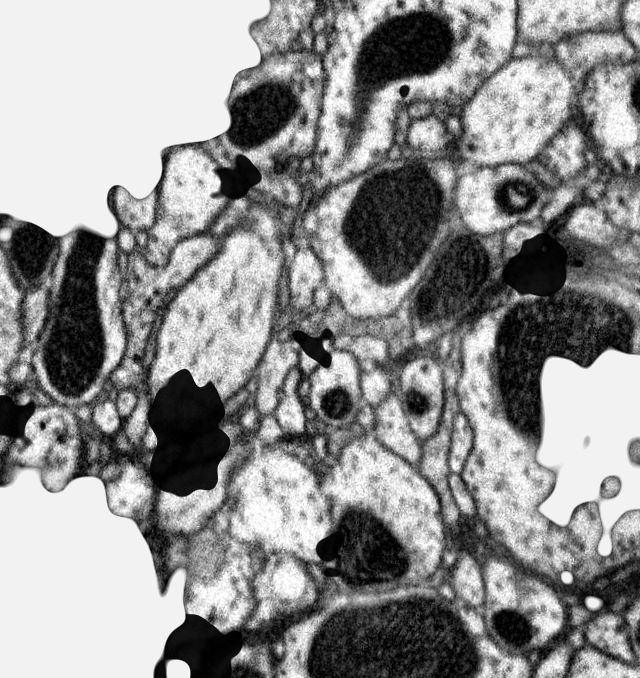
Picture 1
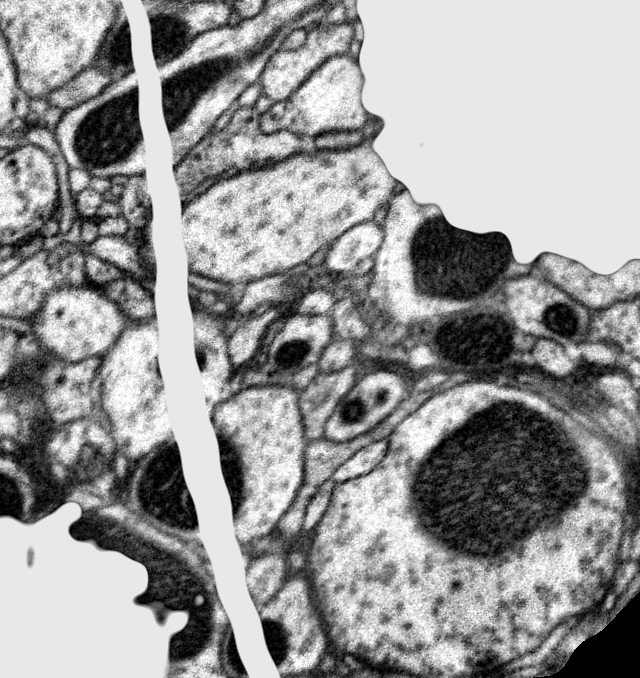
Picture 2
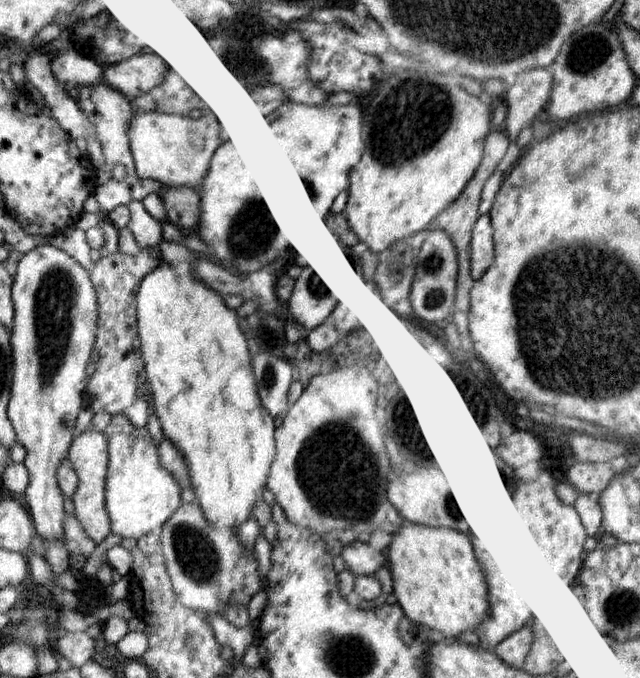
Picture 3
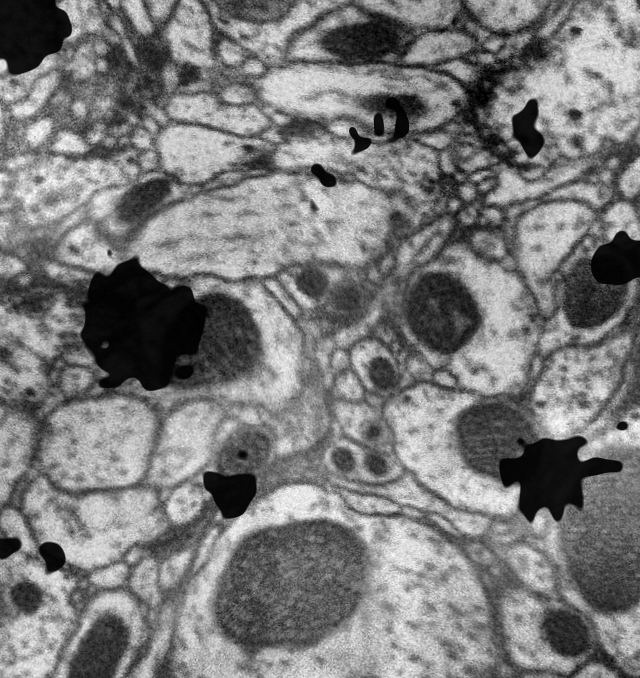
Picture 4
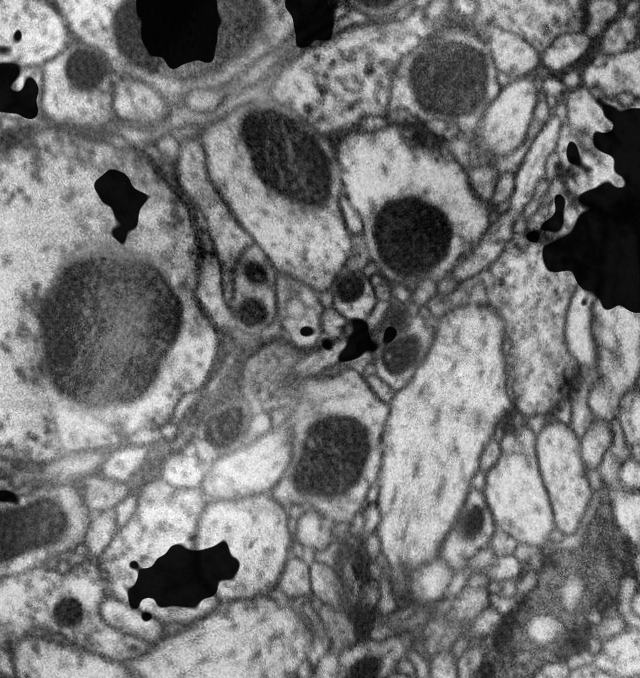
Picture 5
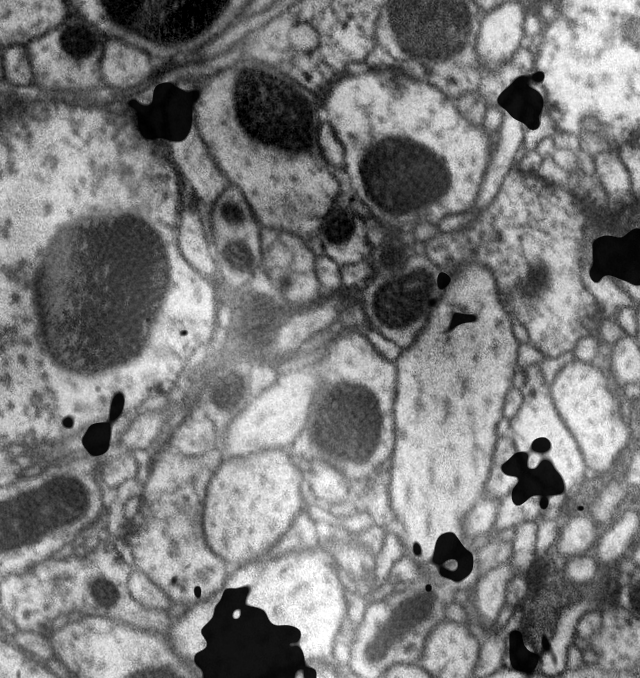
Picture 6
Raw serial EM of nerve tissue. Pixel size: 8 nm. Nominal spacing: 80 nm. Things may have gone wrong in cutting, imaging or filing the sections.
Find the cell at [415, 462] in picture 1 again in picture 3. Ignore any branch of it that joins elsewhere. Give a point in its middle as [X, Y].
[393, 278]

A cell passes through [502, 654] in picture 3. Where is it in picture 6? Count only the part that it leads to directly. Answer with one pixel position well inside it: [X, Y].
[142, 589]

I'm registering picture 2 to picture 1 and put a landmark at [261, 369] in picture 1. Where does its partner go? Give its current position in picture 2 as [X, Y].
[264, 288]

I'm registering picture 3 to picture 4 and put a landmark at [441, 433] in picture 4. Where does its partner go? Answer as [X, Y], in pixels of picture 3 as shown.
[392, 186]

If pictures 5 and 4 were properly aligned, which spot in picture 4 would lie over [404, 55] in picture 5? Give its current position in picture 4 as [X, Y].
[607, 332]

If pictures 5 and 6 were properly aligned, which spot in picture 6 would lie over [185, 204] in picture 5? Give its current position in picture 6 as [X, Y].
[170, 161]

